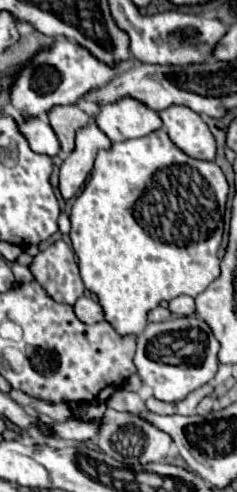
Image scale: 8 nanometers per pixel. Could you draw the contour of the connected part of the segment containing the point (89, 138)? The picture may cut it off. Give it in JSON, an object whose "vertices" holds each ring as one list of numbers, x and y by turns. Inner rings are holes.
{"vertices":[[84,126,76,134,76,148,64,158,60,166,60,194,64,200,72,198,86,182,98,148,110,148,110,138,96,126]]}

